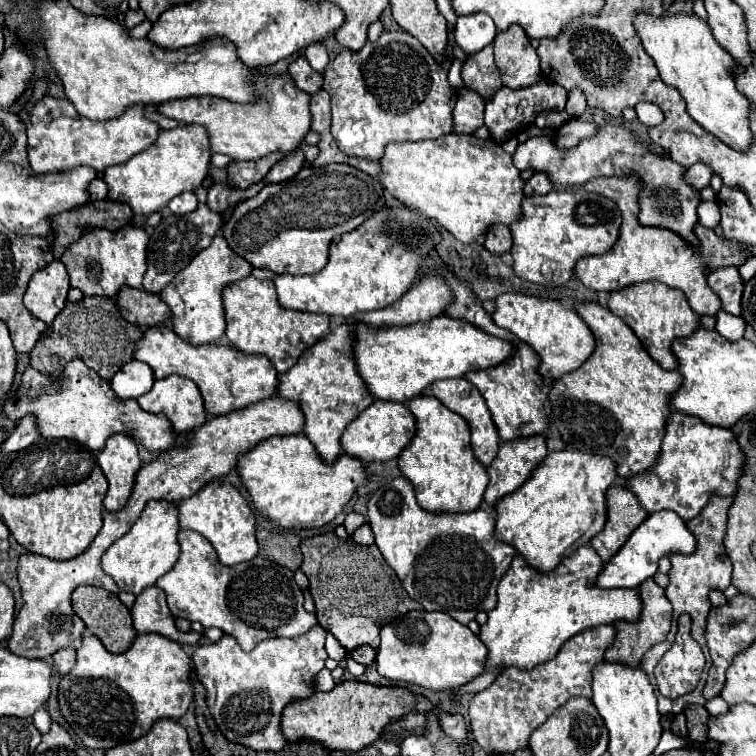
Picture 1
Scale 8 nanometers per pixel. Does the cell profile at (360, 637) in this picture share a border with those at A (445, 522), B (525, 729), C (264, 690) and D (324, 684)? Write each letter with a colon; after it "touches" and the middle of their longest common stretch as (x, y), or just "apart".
A: touches (398, 577)
B: apart
C: touches (322, 627)
D: apart

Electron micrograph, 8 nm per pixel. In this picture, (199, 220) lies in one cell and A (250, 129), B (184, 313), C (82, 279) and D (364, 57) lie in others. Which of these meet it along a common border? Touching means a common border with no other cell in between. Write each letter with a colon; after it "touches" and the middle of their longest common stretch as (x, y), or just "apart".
A: apart
B: touches (190, 261)
C: touches (146, 262)
D: apart

